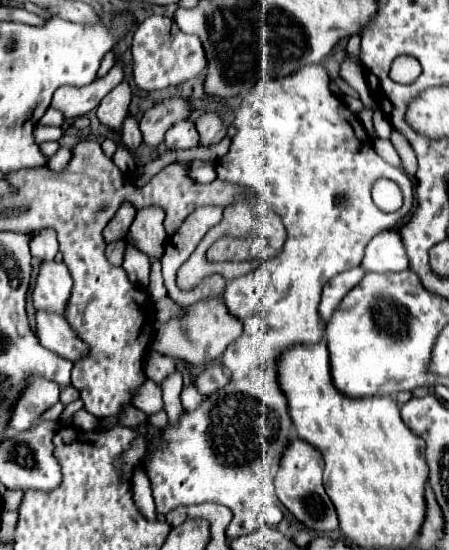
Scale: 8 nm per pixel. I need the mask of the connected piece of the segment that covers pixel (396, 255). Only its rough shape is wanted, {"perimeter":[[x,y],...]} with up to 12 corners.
{"perimeter":[[380,231],[366,247],[362,267],[410,267],[398,231]]}

